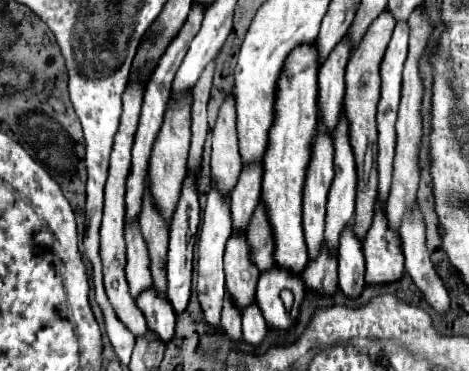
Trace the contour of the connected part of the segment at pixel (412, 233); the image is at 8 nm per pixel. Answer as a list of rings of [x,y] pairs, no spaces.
[[[417,202],[403,216],[399,232],[403,240],[405,270],[411,274],[419,290],[425,294],[425,300],[439,314],[445,314],[449,310],[449,294],[429,260],[429,252],[425,244],[425,220],[423,220],[423,212]]]

